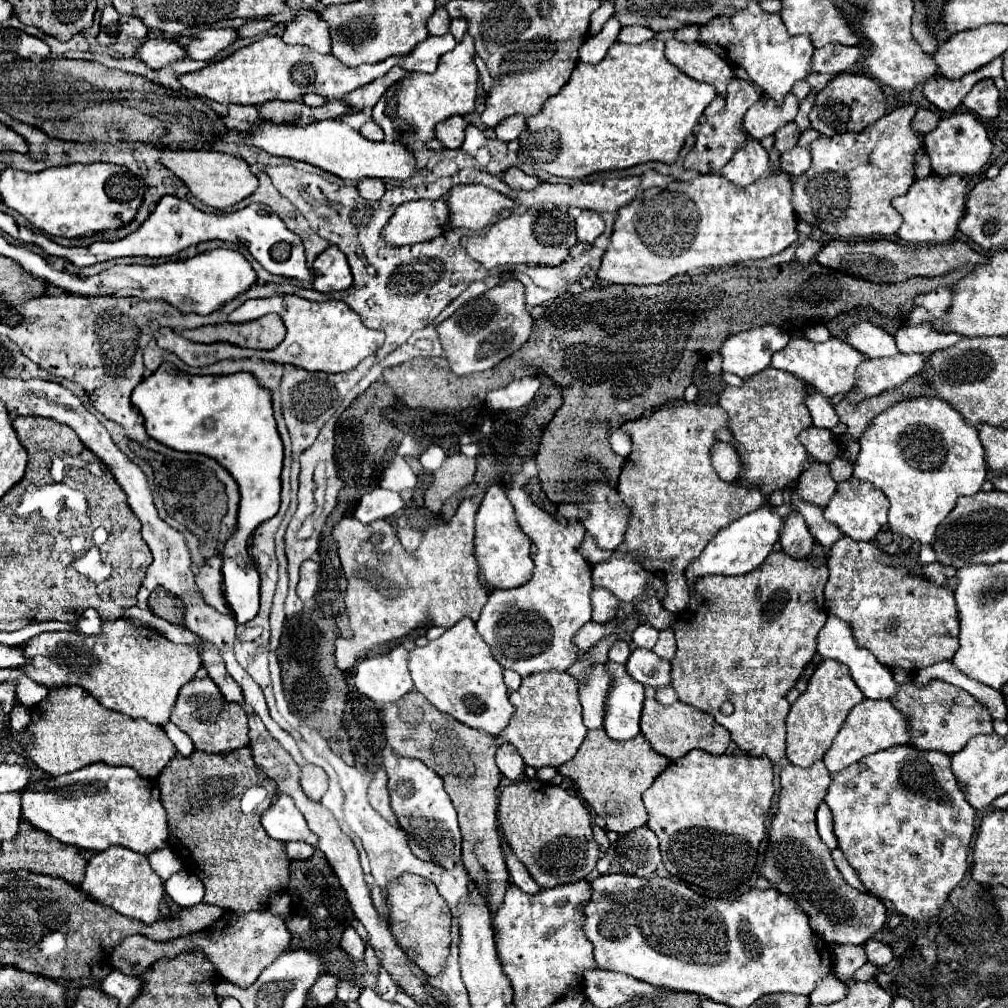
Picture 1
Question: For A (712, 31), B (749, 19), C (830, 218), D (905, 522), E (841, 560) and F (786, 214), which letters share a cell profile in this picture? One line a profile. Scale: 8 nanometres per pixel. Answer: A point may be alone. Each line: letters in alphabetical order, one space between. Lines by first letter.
A B
C
D
E
F

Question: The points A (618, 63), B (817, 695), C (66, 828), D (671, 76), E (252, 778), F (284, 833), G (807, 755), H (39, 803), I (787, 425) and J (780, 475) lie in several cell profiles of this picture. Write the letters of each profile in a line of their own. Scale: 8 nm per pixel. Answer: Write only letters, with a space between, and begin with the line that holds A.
A D
B G
C H
E
F
I J

